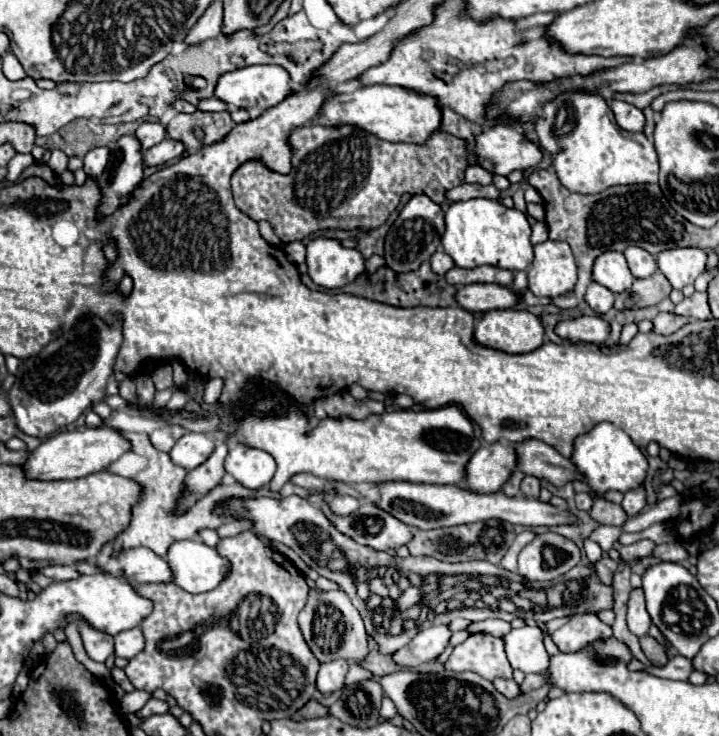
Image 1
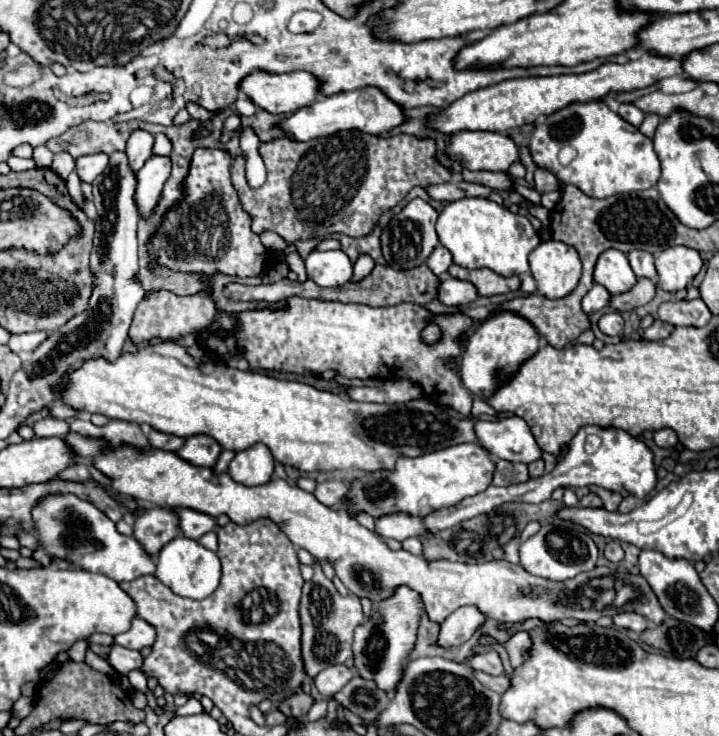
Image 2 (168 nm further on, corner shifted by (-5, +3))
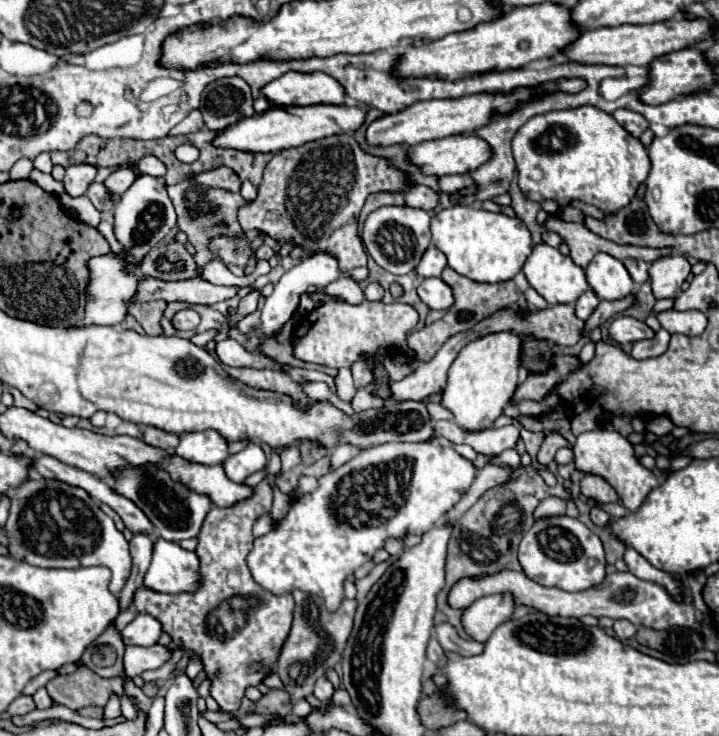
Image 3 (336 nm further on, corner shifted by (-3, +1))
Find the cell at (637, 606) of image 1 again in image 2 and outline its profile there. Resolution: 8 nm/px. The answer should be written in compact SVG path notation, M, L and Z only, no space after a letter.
M621 612L621 614L617 614L617 616L613 618L613 622L615 622L615 626L633 630L633 632L637 632L637 634L641 634L641 632L649 626L649 622L647 622L641 614L635 614L635 612Z

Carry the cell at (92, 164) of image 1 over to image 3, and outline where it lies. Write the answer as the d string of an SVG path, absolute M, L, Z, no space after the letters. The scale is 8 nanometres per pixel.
M75 164L75 166L69 166L67 172L65 172L65 192L69 196L81 196L87 192L89 184L95 180L97 176L97 166L91 166L91 164Z

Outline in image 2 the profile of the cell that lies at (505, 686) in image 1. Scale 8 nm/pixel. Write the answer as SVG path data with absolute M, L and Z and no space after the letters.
M489 650L483 654L473 654L473 658L469 660L469 666L475 670L483 670L487 674L493 674L493 676L501 676L505 672L501 666L501 658L495 650Z

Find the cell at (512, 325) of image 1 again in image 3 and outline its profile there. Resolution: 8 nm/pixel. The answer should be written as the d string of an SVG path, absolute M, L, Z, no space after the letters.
M495 332L469 342L459 352L449 370L441 404L453 412L455 422L461 428L465 430L491 428L493 420L501 416L503 408L509 404L519 384L521 346L523 346L521 336L513 332Z

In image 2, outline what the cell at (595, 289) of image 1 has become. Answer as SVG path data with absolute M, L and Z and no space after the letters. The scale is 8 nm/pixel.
M593 284L593 288L583 298L583 312L593 314L597 310L603 310L607 306L607 302L609 302L609 292L603 286Z

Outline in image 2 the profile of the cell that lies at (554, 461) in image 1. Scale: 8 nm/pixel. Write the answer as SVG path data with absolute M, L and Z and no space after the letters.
M519 416L505 420L477 420L473 430L477 444L481 444L481 448L485 448L491 458L523 464L541 458L541 448L537 446L527 422Z

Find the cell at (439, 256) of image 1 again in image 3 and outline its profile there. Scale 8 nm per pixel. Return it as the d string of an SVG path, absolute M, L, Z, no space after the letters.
M429 246L427 254L423 254L423 258L415 270L417 270L419 278L431 278L431 276L439 276L445 266L447 266L445 254L439 248Z

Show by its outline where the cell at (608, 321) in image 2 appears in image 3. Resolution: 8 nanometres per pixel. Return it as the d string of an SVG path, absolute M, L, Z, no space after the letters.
M619 316L611 322L609 336L617 344L625 344L625 342L637 342L643 338L653 338L653 330L641 320L635 320L631 316Z

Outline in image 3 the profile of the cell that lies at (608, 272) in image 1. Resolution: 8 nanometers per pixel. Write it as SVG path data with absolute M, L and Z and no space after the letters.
M597 254L589 262L585 274L589 286L601 300L619 300L635 290L635 282L623 262L609 254Z

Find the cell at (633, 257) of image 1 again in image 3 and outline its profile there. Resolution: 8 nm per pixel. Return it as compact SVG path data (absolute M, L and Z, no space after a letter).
M629 258L629 260L625 260L623 264L625 264L625 268L627 268L629 274L631 274L631 278L633 278L637 284L647 282L647 278L649 278L649 272L647 272L647 270L649 270L649 264L647 264L647 262Z

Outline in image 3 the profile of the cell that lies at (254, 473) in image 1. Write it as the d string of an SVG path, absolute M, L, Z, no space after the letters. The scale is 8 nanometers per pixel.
M249 442L241 452L229 456L223 462L225 474L233 482L245 482L251 474L263 470L265 466L267 466L265 452L263 452L263 448L259 444L253 444L253 442Z

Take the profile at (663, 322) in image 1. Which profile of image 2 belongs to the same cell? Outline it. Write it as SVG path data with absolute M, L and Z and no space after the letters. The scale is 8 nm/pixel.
M655 318L653 326L649 326L649 328L643 332L643 340L649 340L649 342L653 342L653 340L663 340L663 338L667 338L671 332L673 332L673 326L671 326L671 324L665 324L665 322L661 322L659 318Z

